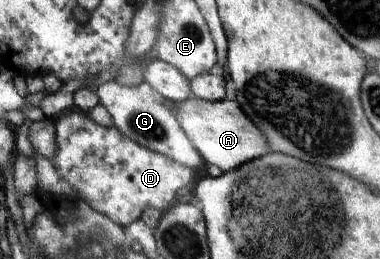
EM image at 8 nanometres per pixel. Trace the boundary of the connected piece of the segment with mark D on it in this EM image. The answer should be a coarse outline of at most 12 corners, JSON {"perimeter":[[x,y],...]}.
{"perimeter":[[82,111],[54,127],[55,171],[121,227],[165,212],[198,172]]}

